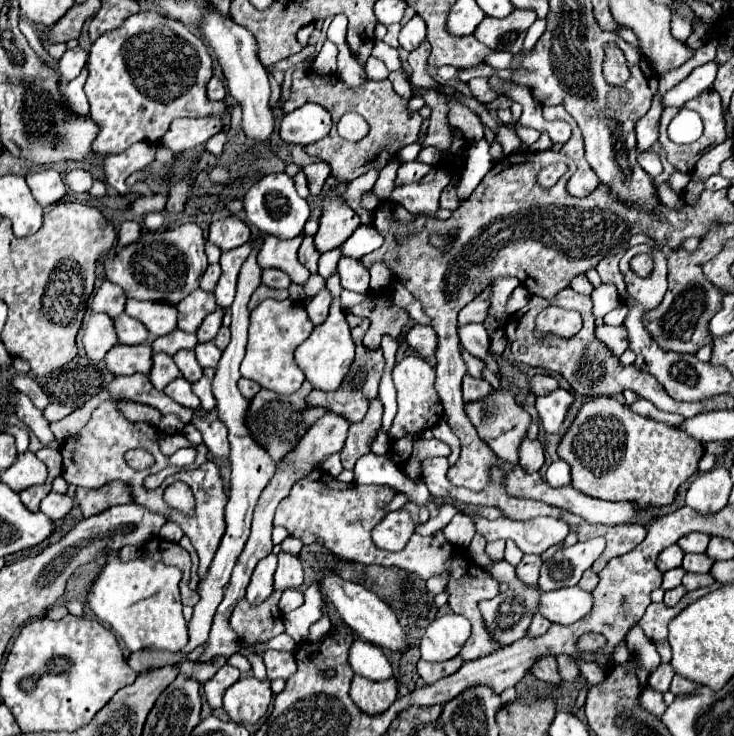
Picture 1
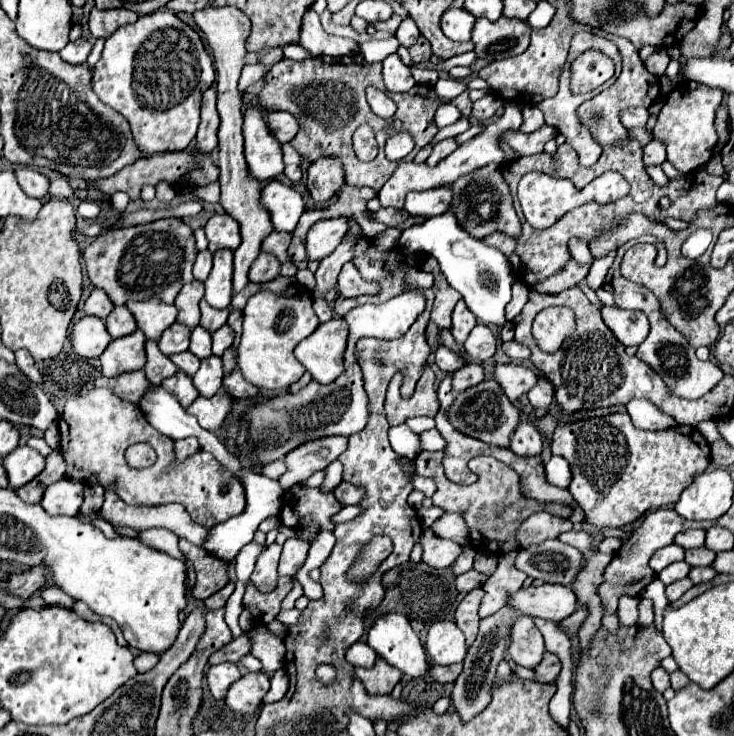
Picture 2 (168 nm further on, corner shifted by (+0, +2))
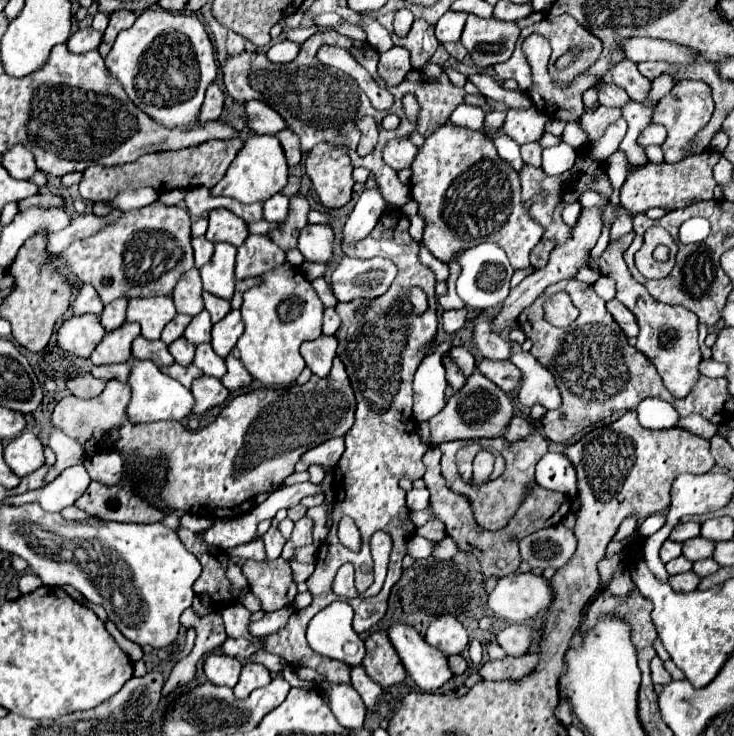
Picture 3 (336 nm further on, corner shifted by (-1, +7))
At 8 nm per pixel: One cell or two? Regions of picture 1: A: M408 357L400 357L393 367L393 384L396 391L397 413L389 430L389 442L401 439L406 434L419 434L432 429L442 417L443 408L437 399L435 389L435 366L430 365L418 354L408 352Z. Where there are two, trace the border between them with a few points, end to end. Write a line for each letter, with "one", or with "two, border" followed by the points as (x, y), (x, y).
A: one

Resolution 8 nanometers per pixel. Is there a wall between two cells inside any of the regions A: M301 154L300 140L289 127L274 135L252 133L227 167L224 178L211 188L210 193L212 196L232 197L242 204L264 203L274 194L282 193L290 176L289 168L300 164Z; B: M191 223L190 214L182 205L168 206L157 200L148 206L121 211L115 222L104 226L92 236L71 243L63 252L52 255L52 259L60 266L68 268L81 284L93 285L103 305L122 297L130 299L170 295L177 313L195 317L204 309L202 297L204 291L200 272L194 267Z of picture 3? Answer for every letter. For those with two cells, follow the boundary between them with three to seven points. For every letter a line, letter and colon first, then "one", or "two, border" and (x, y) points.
A: two, border (274, 134), (282, 151), (289, 167)
B: two, border (193, 267), (176, 282), (170, 294)

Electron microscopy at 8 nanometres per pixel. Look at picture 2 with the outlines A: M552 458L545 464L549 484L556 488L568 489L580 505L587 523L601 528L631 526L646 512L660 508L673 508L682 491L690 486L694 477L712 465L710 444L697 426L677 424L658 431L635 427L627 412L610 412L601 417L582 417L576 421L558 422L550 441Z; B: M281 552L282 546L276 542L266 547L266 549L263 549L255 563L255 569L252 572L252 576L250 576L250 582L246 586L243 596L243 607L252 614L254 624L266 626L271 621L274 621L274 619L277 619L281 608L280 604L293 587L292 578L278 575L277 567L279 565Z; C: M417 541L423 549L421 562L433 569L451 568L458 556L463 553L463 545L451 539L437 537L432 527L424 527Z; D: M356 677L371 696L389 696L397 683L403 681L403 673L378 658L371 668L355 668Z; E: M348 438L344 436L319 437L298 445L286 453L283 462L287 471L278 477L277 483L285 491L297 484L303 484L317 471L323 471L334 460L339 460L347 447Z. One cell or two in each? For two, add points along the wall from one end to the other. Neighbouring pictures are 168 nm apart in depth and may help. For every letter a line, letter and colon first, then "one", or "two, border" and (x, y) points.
A: two, border (553, 454), (561, 456), (569, 465), (571, 480), (568, 487)
B: two, border (279, 576), (276, 585), (268, 592), (262, 592), (250, 582)
C: one
D: one
E: one

